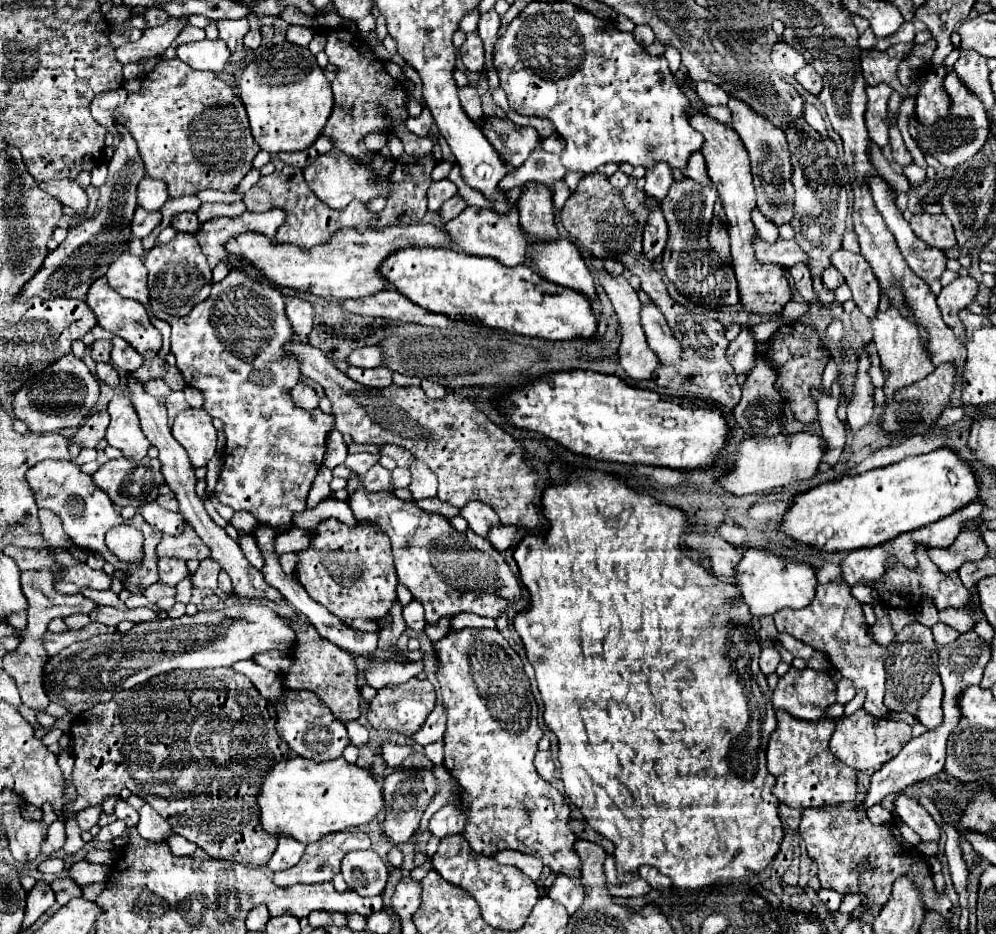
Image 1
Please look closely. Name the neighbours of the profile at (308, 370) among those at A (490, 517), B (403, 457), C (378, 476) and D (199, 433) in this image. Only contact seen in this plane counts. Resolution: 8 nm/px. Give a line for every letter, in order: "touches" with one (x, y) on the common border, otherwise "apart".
A: touches (488, 505)
B: touches (400, 447)
C: apart
D: apart

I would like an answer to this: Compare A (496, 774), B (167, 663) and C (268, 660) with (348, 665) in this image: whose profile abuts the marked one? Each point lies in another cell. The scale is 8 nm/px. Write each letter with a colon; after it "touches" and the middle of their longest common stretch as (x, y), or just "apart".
A: apart
B: touches (294, 637)
C: touches (290, 664)

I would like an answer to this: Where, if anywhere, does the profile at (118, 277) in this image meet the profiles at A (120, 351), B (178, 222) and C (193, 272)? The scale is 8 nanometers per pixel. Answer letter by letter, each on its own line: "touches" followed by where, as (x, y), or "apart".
A: apart
B: apart
C: touches (147, 283)

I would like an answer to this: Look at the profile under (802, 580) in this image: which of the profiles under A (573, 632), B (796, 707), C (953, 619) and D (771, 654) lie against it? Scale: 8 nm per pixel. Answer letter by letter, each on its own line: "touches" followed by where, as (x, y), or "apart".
A: touches (748, 609)
B: apart
C: apart
D: apart

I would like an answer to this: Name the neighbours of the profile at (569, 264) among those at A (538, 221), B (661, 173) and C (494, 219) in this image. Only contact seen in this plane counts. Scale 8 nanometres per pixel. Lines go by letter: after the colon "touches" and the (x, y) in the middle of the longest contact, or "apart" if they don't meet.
A: touches (541, 242)
B: apart
C: touches (525, 250)

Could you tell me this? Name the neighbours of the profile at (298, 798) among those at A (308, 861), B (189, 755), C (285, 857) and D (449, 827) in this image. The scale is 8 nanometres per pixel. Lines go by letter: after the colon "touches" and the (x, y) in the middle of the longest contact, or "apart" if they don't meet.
A: touches (331, 834)
B: touches (257, 803)
C: touches (293, 839)
D: apart

